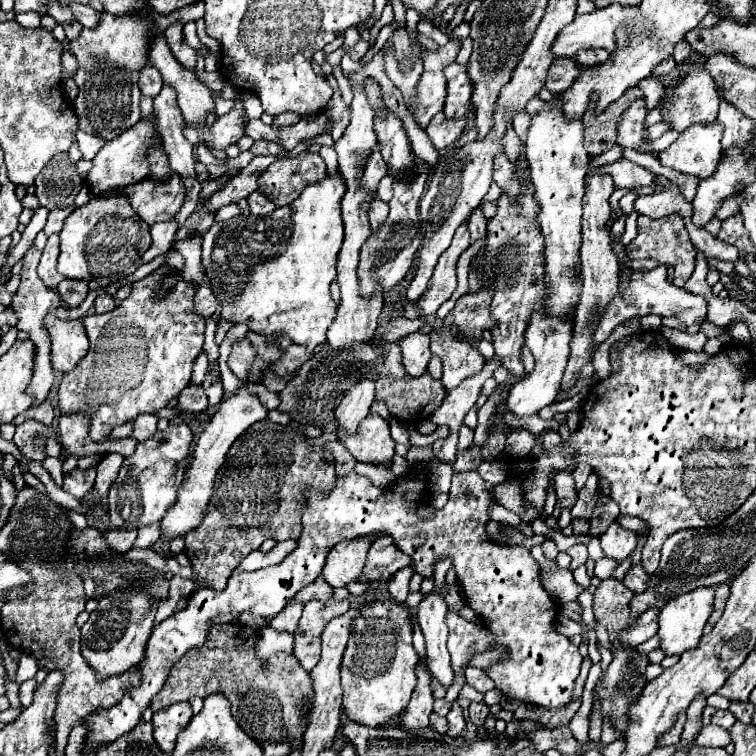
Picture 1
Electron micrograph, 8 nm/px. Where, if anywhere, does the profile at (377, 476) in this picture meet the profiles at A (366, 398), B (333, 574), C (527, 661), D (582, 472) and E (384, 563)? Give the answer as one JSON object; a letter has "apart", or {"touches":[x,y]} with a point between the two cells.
{"A":"apart","B":"apart","C":{"touches":[373,483]},"D":"apart","E":"apart"}

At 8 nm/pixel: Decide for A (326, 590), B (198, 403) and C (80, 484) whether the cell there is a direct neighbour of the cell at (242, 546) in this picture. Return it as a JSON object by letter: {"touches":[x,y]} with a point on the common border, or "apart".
{"A":"apart","B":"apart","C":"apart"}

